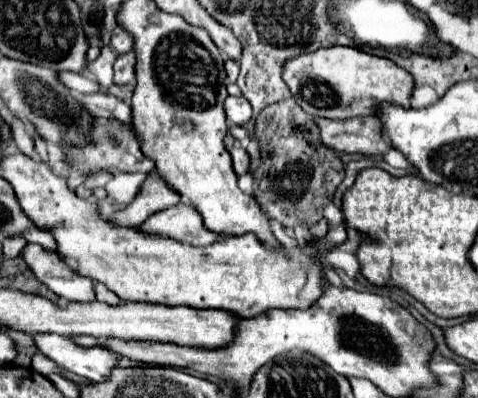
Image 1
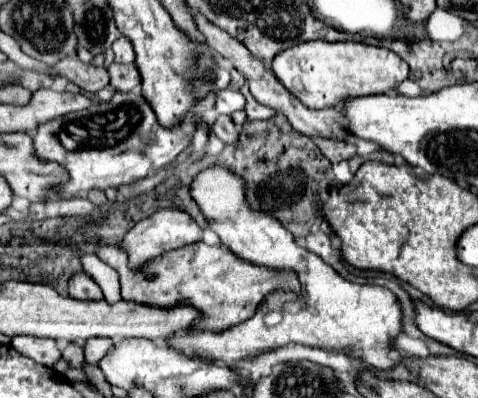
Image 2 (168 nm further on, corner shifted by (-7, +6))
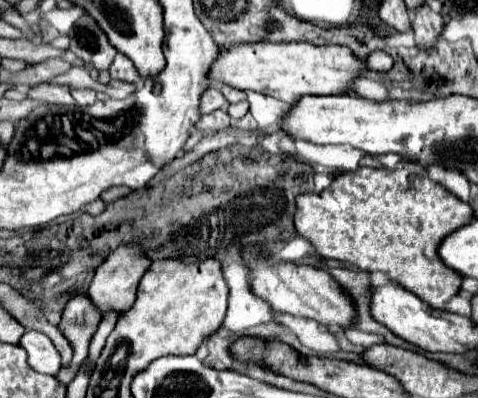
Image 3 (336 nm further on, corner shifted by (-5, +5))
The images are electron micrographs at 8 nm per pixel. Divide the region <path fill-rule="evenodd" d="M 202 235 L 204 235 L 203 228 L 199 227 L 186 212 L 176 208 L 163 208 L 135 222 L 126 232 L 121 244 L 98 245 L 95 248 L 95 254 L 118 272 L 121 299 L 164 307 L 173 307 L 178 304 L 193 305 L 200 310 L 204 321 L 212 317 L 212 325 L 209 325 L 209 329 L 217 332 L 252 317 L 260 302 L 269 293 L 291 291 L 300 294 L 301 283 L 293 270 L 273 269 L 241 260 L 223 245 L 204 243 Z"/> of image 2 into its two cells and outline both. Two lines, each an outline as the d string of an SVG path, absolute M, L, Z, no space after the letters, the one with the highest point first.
M163 208L155 211L149 217L135 222L131 229L126 232L121 241L121 248L125 249L129 259L129 268L138 271L147 261L153 257L159 257L162 253L167 253L174 249L181 249L192 243L199 243L203 240L203 228L193 221L186 212L181 212L176 208Z
M204 241L192 243L153 257L134 271L129 268L127 252L118 245L101 244L95 248L98 258L110 265L119 275L121 299L147 305L173 307L190 304L200 310L202 319L212 317L212 331L228 329L255 314L260 302L274 291L301 292L301 283L293 270L279 270L241 260L223 245L208 245Z

